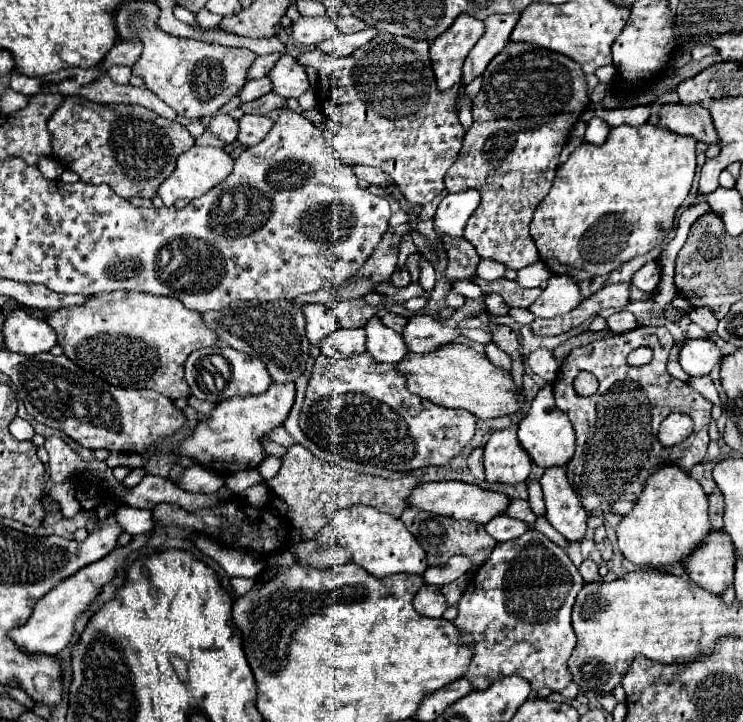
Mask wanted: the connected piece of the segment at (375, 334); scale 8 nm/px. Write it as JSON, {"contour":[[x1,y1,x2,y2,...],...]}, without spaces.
{"contour":[[373,315,365,323,365,349,369,355,373,355,379,363,399,363,409,351,405,347,405,341,399,333,385,327,377,315]]}

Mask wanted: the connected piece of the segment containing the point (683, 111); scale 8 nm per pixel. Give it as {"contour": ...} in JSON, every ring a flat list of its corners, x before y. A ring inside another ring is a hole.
{"contour":[[665,103,659,111,659,125,671,129,677,135,693,135,705,143,719,143,709,111,697,105]]}

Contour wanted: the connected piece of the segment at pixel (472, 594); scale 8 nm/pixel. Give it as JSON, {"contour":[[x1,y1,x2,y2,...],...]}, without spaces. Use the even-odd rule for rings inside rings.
{"contour":[[527,529,525,535,519,539,533,539,531,543,519,547,517,543,499,543,491,557,477,569,475,577,471,579,465,595,459,601,459,615,453,621,463,633,467,633,475,641,475,651,473,659,469,665,469,671,465,677,473,683,475,689,489,689,491,683,497,679,517,675,529,681,531,689,551,689,551,691,561,691,571,683,571,673,567,671,567,659,569,653,575,647,575,633,571,627,571,607,575,603,577,593,585,585,583,577,579,575,577,567,569,561,567,553,555,545,551,539,547,539,543,533,535,529],[535,543,545,543,545,555,549,557,545,563,537,563,539,553,531,547]]}

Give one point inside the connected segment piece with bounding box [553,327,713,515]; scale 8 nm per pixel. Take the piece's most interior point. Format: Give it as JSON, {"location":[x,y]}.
{"location":[617,449]}

